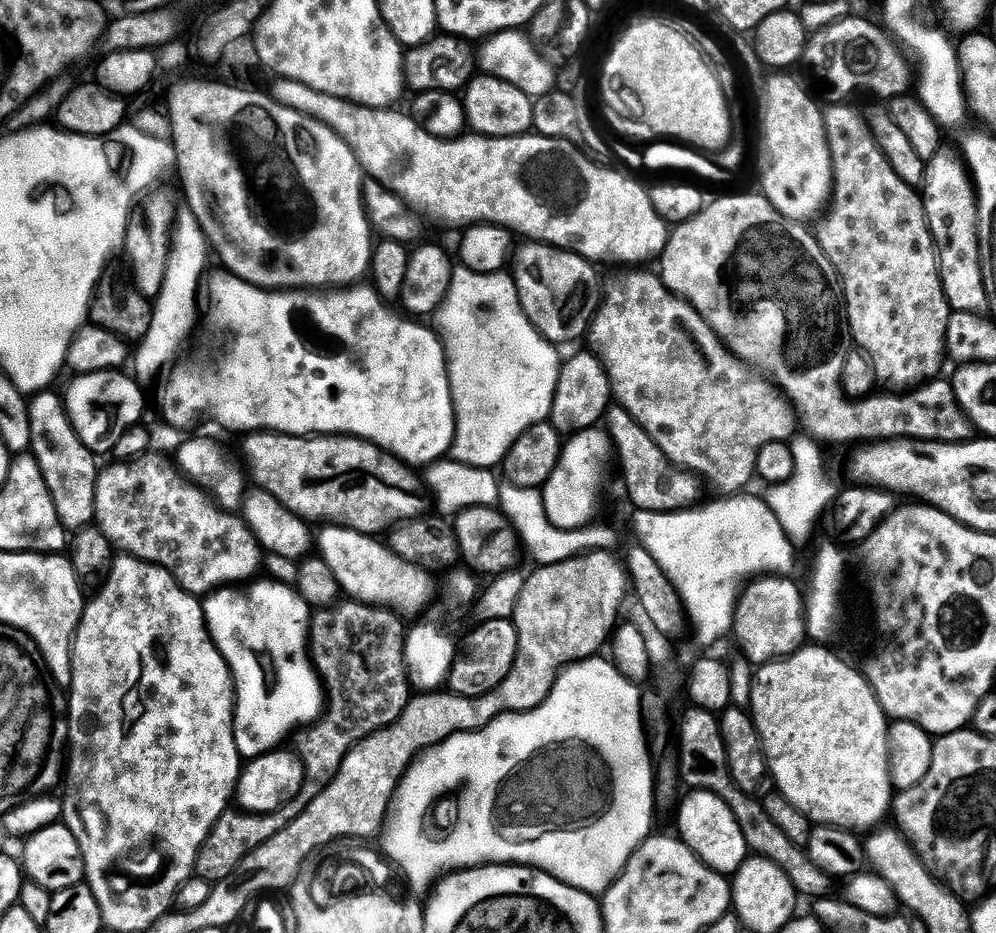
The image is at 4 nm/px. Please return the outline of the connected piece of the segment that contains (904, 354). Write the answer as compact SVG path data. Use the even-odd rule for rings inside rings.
M844 104L825 107L823 113L834 165L834 203L828 216L826 251L840 273L846 328L856 339L855 347L871 360L876 379L888 387L885 389L912 390L941 375L940 367L946 361L948 320L954 311L942 286L940 257L932 241L924 201L917 189L898 178L861 113L859 116Z

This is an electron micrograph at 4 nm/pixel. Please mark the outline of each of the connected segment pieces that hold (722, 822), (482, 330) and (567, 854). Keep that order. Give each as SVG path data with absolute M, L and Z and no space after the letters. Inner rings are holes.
M693 790L679 801L680 812L679 839L683 840L692 853L703 864L721 874L736 873L749 859L750 849L744 837L744 828L736 821L735 814L724 801L723 796L715 796L712 792Z
M460 266L453 271L448 296L435 313L434 328L448 356L448 377L456 410L472 412L472 406L480 406L480 418L486 424L486 438L474 438L474 416L464 416L468 418L466 430L462 426L462 434L456 434L450 453L459 464L491 469L503 465L518 438L551 417L562 356L546 346L541 334L534 334L536 327L528 318L522 318L524 310L518 310L518 305L520 292L507 271L478 274ZM528 386L532 386L530 392Z
M600 659L581 660L563 669L547 700L543 700L538 707L530 709L529 712L508 712L487 724L482 730L459 732L458 735L443 740L417 756L415 762L404 773L404 779L396 789L396 795L392 797L392 807L382 829L383 855L397 869L400 867L404 871L404 876L414 891L424 892L428 887L431 889L438 878L445 874L479 868L485 864L518 864L538 868L541 872L549 872L555 880L589 894L607 892L611 884L622 875L632 855L654 832L652 819L655 818L656 812L658 813L656 768L653 753L650 751L650 740L646 735L646 712L642 704L640 708L641 689L625 678L611 659Z

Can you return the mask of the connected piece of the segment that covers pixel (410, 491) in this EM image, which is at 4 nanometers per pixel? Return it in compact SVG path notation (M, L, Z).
M257 432L249 435L248 440L244 444L244 452L252 459L252 472L250 468L250 476L257 480L259 487L263 491L268 492L273 496L280 504L285 504L291 512L295 512L297 516L303 518L305 521L313 522L312 520L321 520L320 524L336 525L340 528L352 529L354 531L380 534L384 524L395 525L397 522L412 521L414 519L423 517L428 511L428 504L430 508L430 493L421 477L415 476L413 469L404 461L396 459L396 457L390 455L389 452L379 448L378 445L370 443L368 440L361 440L354 436L325 436L323 434L317 434L315 436L286 436L279 432Z

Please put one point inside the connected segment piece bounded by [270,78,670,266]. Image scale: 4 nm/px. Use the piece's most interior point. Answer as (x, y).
(547, 189)

